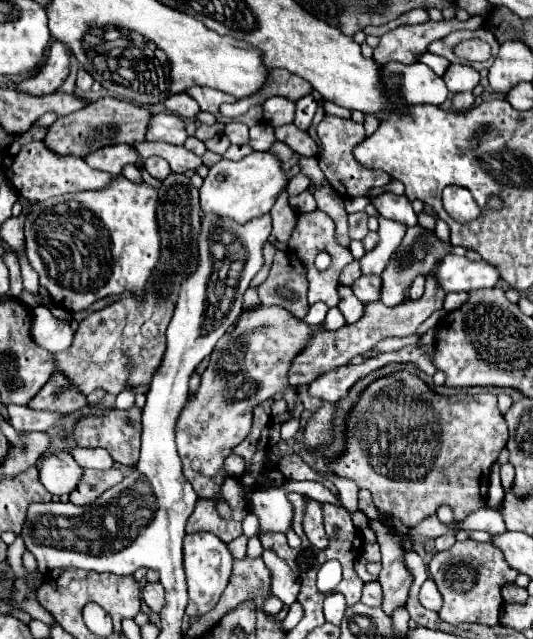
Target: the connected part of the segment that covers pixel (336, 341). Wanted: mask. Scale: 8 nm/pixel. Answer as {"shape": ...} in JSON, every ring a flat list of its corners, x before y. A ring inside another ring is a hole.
{"shape":[[434,274,428,276,426,280,426,292,420,300,408,300,406,304,398,304,394,308,384,306,382,302,372,302,366,306,366,314,356,322,356,324,346,324,344,328,336,330,336,332,328,332,328,330,316,330,310,338,310,344,306,344,302,348,302,352,294,358,290,372,288,372,288,384,292,388,302,386,302,384,310,384,314,378,320,378,322,374,336,370,338,366,348,364,354,356,368,352,374,344,378,344,380,340,388,338,388,336,408,336,414,334,414,330,436,310,442,308,446,292,438,286,438,280,434,278]]}

